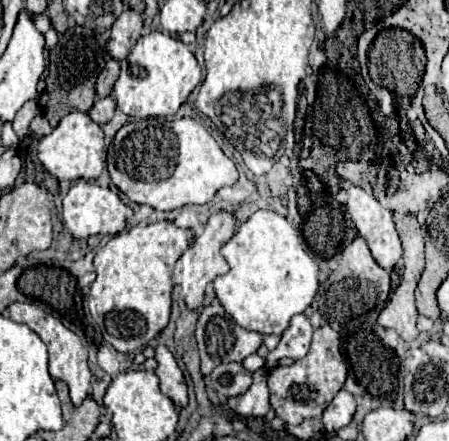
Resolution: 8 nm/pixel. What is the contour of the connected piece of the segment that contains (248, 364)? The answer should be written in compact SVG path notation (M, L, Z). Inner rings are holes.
M250 354L248 358L242 360L242 366L244 366L248 372L256 372L256 370L264 368L264 364L266 364L266 360L264 360L262 356L258 356L258 354Z

